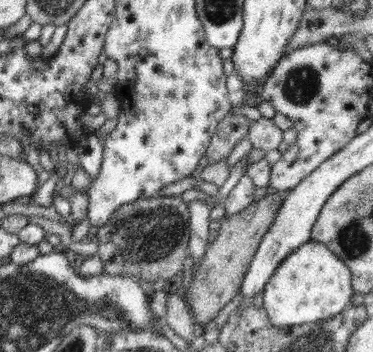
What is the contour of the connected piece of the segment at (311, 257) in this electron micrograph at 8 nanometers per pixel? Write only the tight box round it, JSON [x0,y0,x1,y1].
[262,240,353,328]

